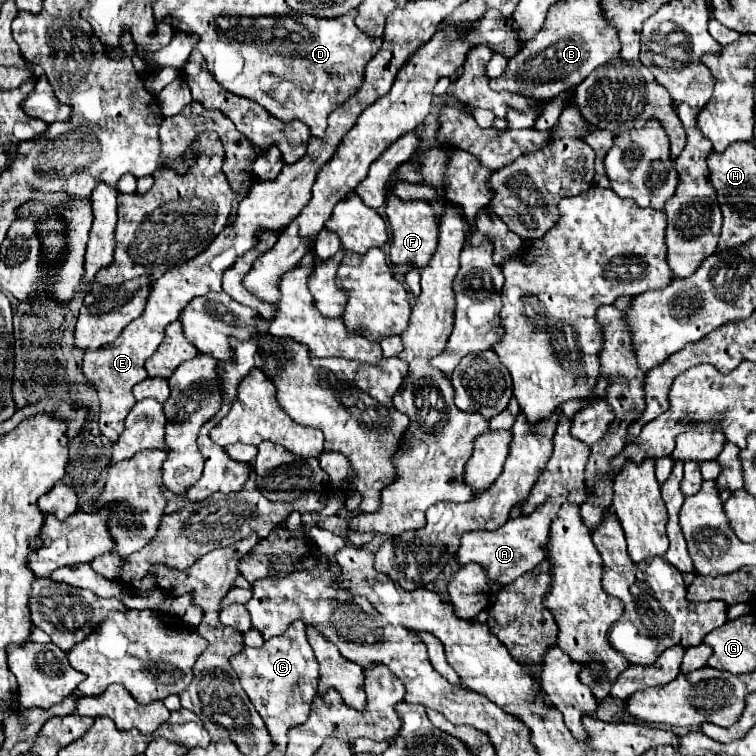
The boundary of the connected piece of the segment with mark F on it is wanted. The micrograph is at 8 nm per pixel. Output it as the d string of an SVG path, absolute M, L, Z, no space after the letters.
M386 198L386 216L392 228L392 248L390 248L390 262L392 264L412 264L414 268L426 266L436 250L438 244L438 226L434 220L432 204L424 200L402 202L398 198Z

